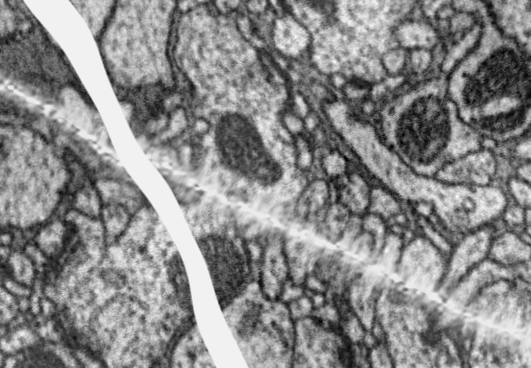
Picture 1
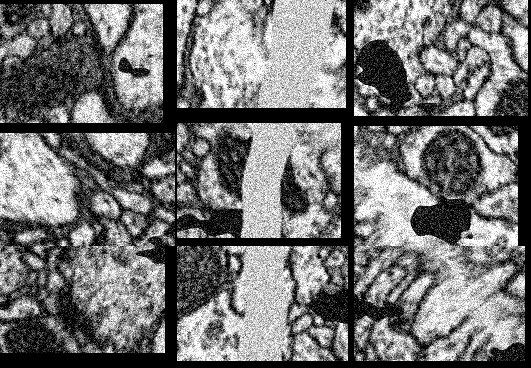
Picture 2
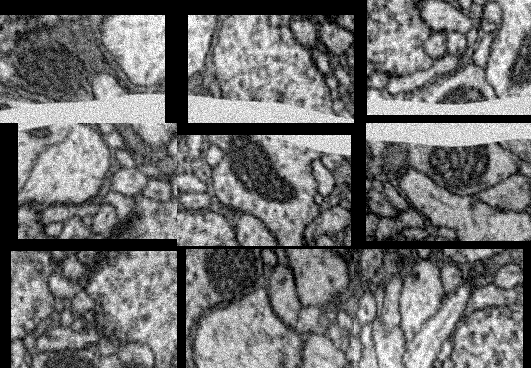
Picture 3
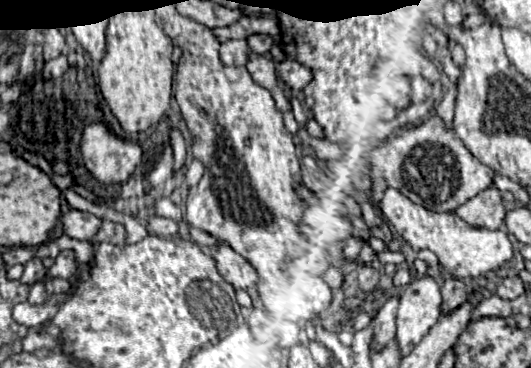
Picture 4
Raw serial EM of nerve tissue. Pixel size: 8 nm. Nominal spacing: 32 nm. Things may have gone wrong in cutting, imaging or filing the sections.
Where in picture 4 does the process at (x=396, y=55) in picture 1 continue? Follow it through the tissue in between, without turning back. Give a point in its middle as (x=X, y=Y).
(x=398, y=93)

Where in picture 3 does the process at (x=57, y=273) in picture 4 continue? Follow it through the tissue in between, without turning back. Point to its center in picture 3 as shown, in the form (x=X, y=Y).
(x=105, y=222)

